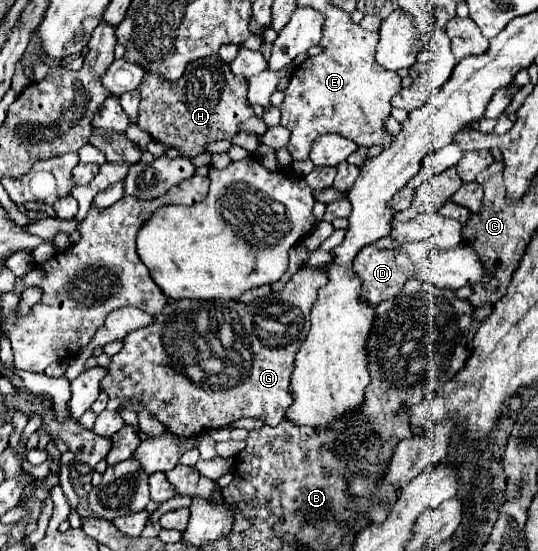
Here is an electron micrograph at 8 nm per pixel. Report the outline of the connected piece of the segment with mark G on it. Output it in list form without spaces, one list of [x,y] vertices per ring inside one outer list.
[[[304,265],[284,285],[282,293],[270,293],[270,297],[258,299],[256,303],[262,303],[260,307],[254,303],[240,303],[240,351],[224,345],[226,367],[220,365],[220,371],[216,373],[204,371],[200,367],[200,359],[192,359],[198,355],[198,349],[194,345],[194,339],[198,337],[198,333],[194,331],[194,319],[200,313],[194,309],[194,301],[170,301],[166,309],[158,317],[154,317],[154,325],[132,331],[124,337],[124,347],[112,357],[108,375],[102,379],[100,387],[110,399],[142,403],[142,407],[146,407],[160,423],[164,423],[168,431],[182,435],[200,435],[202,431],[228,425],[242,417],[262,419],[266,425],[274,427],[286,417],[286,409],[292,405],[290,375],[294,371],[294,357],[310,329],[312,303],[316,301],[318,289],[326,285],[326,281],[328,277],[324,267]]]

